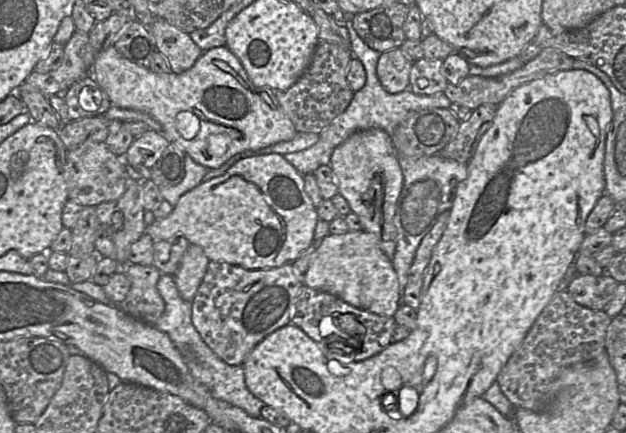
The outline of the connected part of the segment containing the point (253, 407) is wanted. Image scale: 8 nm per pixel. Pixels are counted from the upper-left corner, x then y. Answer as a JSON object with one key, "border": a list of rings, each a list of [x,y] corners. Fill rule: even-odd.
{"border":[[[161,274],[157,282],[157,289],[165,302],[165,310],[154,326],[169,335],[191,374],[209,389],[214,398],[237,406],[250,416],[261,417],[261,408],[265,403],[247,388],[242,365],[225,363],[203,341],[192,323],[192,302],[186,301],[180,296],[173,276]]]}

